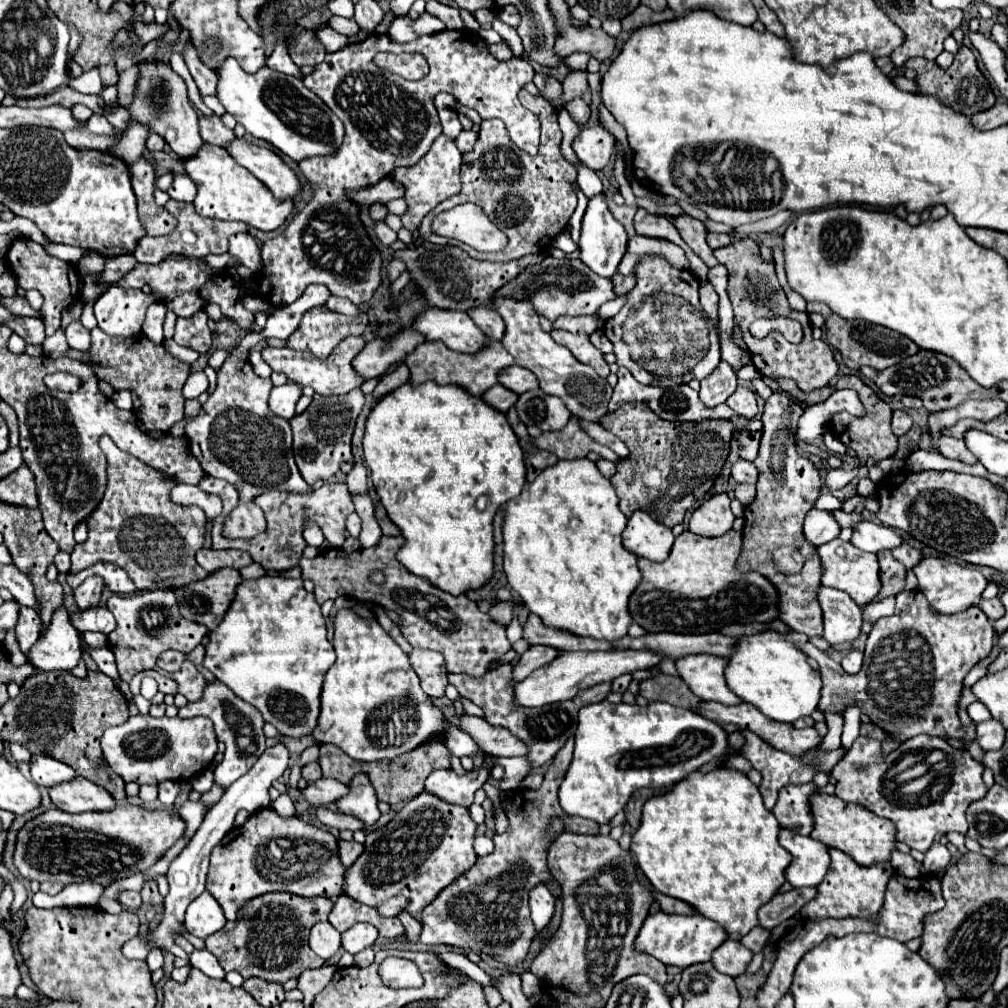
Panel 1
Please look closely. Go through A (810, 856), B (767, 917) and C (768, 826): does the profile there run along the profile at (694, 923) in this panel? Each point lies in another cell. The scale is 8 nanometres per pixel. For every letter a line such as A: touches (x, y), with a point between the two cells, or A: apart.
A: apart
B: apart
C: touches (715, 921)

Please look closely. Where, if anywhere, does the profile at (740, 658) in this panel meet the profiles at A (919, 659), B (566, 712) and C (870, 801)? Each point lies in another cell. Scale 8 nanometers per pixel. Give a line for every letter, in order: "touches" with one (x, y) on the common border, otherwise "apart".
A: touches (820, 690)
B: apart
C: apart

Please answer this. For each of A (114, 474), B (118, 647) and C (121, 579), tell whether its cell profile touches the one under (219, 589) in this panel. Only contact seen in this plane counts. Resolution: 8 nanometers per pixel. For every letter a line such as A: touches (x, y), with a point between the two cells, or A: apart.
A: touches (190, 581)
B: touches (185, 617)
C: apart

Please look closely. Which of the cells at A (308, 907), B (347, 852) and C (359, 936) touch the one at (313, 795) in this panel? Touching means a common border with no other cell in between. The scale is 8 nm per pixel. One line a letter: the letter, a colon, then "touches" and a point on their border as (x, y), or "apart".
A: apart
B: apart
C: apart

